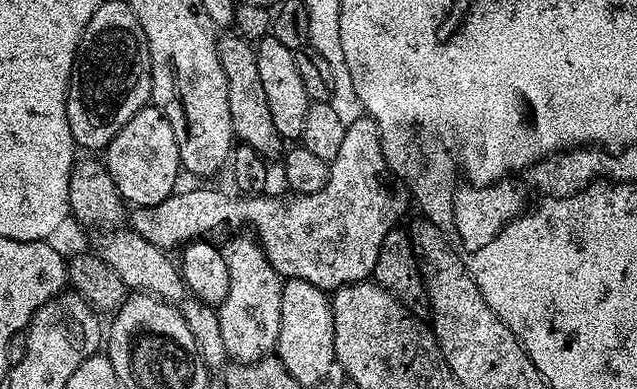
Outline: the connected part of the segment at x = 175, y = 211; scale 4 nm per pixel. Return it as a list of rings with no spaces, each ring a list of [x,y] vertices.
[[[370,118],[358,120],[353,124],[349,124],[345,130],[345,139],[341,141],[341,151],[337,153],[337,158],[330,161],[331,173],[329,174],[329,182],[325,182],[325,190],[321,190],[317,194],[309,194],[308,196],[297,196],[294,194],[286,194],[287,196],[271,196],[272,194],[264,194],[261,196],[245,196],[240,198],[238,195],[230,194],[226,196],[223,192],[218,192],[215,188],[191,188],[188,192],[182,190],[176,191],[169,198],[165,198],[161,202],[157,202],[153,206],[145,206],[144,208],[135,208],[132,216],[129,216],[129,228],[131,231],[141,234],[141,238],[145,238],[149,242],[153,242],[157,247],[164,250],[178,249],[180,246],[186,246],[192,240],[206,240],[208,244],[216,246],[222,245],[231,239],[232,236],[242,233],[244,230],[250,229],[260,246],[265,250],[265,254],[269,258],[269,262],[273,266],[273,270],[277,270],[280,276],[289,280],[304,280],[305,282],[313,282],[313,286],[324,290],[334,290],[336,288],[346,288],[348,286],[359,286],[370,276],[376,275],[379,267],[379,257],[383,255],[385,249],[392,243],[391,235],[398,230],[403,224],[403,208],[399,205],[399,200],[393,193],[387,189],[387,184],[383,181],[383,176],[387,172],[387,159],[383,156],[383,147],[379,141],[379,131],[376,130],[375,124]]]

